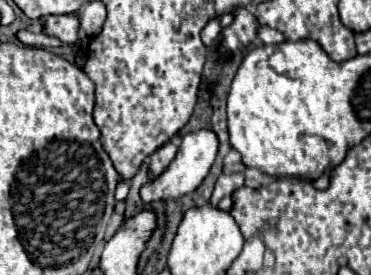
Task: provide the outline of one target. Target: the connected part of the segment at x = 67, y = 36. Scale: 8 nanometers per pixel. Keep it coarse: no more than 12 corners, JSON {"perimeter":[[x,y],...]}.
{"perimeter":[[47,16],[43,34],[79,42],[77,16]]}

